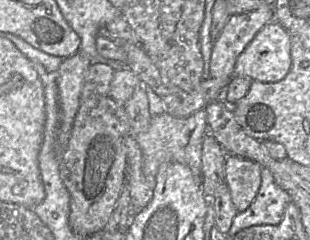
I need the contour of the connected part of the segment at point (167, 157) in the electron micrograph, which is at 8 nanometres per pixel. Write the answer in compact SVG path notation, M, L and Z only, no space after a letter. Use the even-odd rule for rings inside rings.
M205 109L194 112L188 118L172 117L168 113L153 116L148 129L135 137L142 152L143 173L147 177L155 177L162 163L177 162L188 166L200 178L202 143L207 133L209 131Z

